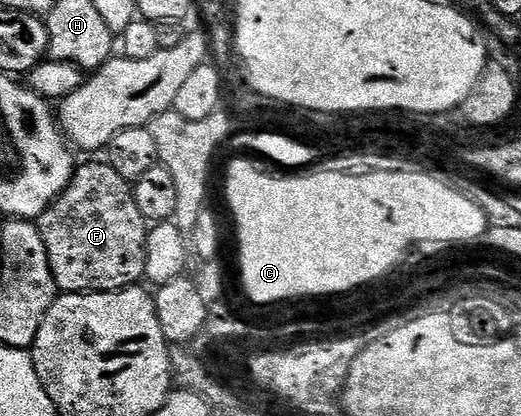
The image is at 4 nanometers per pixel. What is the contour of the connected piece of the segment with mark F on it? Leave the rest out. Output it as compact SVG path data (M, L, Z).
M86 162L74 171L70 187L37 219L48 248L54 283L63 294L127 290L146 276L148 223L136 208L134 187L109 162Z

